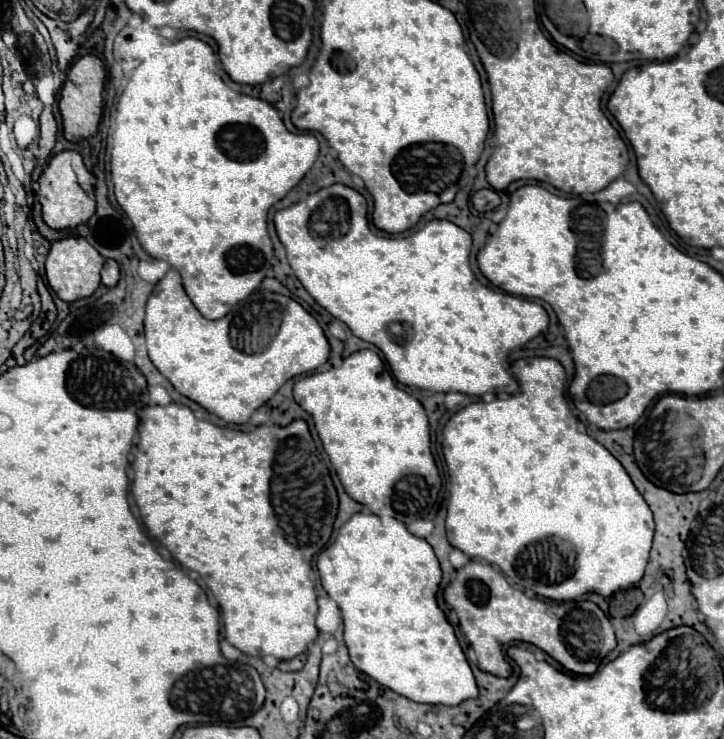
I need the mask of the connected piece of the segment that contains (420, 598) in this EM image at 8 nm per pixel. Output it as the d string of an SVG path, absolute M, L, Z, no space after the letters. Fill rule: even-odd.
M355 513L339 529L335 541L319 553L317 569L323 589L343 613L345 643L351 661L361 673L417 703L459 705L461 701L479 695L475 675L457 641L455 629L437 605L441 567L433 547L425 539L409 533L405 523L399 519L383 521L373 513Z

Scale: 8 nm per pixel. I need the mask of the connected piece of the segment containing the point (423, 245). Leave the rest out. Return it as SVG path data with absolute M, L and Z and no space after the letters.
M347 185L325 187L325 189L309 195L305 201L299 201L299 203L287 207L287 209L277 211L275 227L277 227L277 235L279 235L281 243L287 249L287 259L289 259L297 279L301 281L301 285L309 291L309 295L321 307L325 307L333 317L341 319L353 331L353 335L357 335L363 341L377 345L383 351L383 355L385 355L385 359L387 359L387 363L389 363L389 367L391 367L391 371L393 371L393 375L399 383L415 385L419 389L427 389L427 391L436 393L457 392L467 393L467 395L483 395L483 393L493 391L493 389L499 389L499 393L501 391L503 393L517 393L519 391L519 383L507 371L505 359L513 349L522 347L533 337L541 335L549 325L549 317L547 317L547 311L535 301L529 301L529 299L487 287L477 281L477 277L475 277L475 273L471 271L471 265L469 265L469 253L471 253L473 241L471 241L471 235L465 229L461 229L455 223L445 221L445 219L433 219L423 229L413 233L411 237L403 237L403 239L401 237L381 237L375 231L371 231L371 227L369 227L365 197L361 193L357 193L355 189L347 187Z

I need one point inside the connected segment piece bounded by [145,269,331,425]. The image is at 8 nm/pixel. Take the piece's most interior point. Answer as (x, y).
(232, 366)

